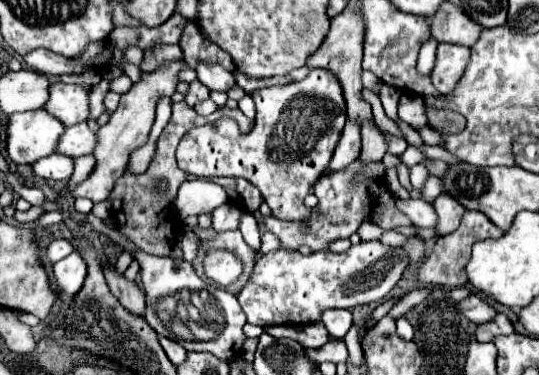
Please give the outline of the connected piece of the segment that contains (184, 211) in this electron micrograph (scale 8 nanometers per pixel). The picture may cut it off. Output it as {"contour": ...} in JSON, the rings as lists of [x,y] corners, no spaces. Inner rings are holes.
{"contour":[[[198,178],[198,180],[186,180],[176,198],[176,212],[178,218],[188,218],[188,216],[200,216],[200,214],[210,214],[218,206],[228,202],[228,194],[222,186],[216,182]]]}

